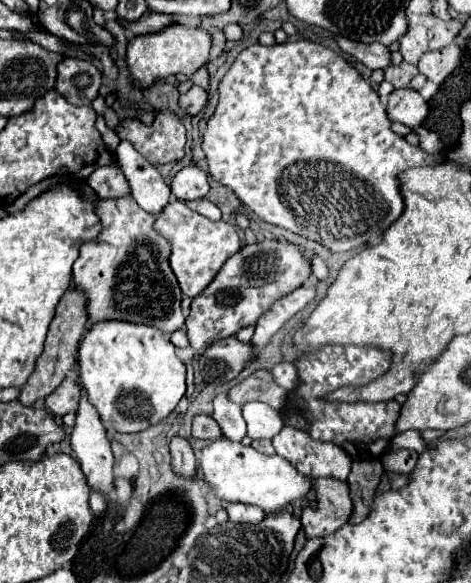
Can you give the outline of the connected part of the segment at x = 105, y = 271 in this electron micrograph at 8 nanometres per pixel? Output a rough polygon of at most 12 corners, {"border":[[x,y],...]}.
{"border":[[129,195],[99,199],[75,285],[89,325],[183,329],[171,243]]}

